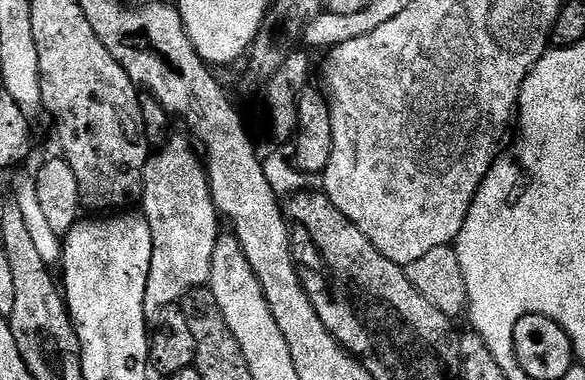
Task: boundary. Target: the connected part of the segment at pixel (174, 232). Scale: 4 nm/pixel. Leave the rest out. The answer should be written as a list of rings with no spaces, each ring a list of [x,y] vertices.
[[[184,136],[176,137],[168,140],[162,149],[156,150],[150,156],[145,165],[145,181],[141,185],[139,205],[140,208],[145,208],[142,209],[143,216],[151,227],[151,271],[147,275],[145,308],[153,315],[160,313],[163,309],[176,306],[192,289],[208,286],[211,259],[215,255],[215,247],[219,240],[219,232],[217,233],[219,214],[211,199],[209,178],[205,176],[202,158]]]

